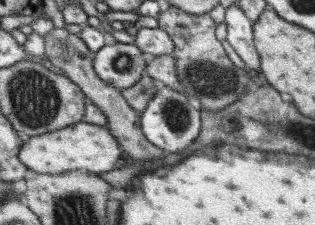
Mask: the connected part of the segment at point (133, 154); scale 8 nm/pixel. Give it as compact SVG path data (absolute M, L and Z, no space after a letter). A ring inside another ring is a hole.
M52 28L43 37L44 58L51 61L55 70L66 76L79 90L83 92L87 101L95 105L106 118L106 128L117 140L122 148L125 158L134 161L153 161L163 157L164 151L155 147L145 139L140 128L140 119L125 103L121 92L112 85L105 84L93 71L91 60L94 54L84 44L83 38L71 34L65 28Z

